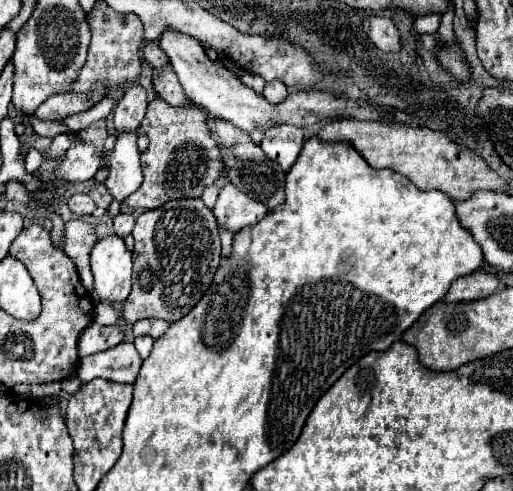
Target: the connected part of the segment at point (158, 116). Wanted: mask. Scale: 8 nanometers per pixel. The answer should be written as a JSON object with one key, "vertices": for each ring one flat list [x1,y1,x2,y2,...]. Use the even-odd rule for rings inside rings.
{"vertices":[[160,96,148,104,148,112,136,130,138,136,148,136,148,150,140,154,144,182,140,196,154,200,154,208,170,198,200,198,204,188,218,182,224,174,220,148,212,138,206,110,192,102,184,106,170,106]]}

